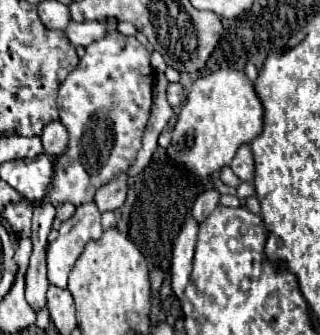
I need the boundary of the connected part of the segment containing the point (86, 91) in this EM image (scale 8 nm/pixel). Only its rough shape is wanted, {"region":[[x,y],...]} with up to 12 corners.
{"region":[[118,30],[60,84],[68,152],[34,208],[26,300],[46,306],[56,206],[126,172],[150,118],[150,52]]}

